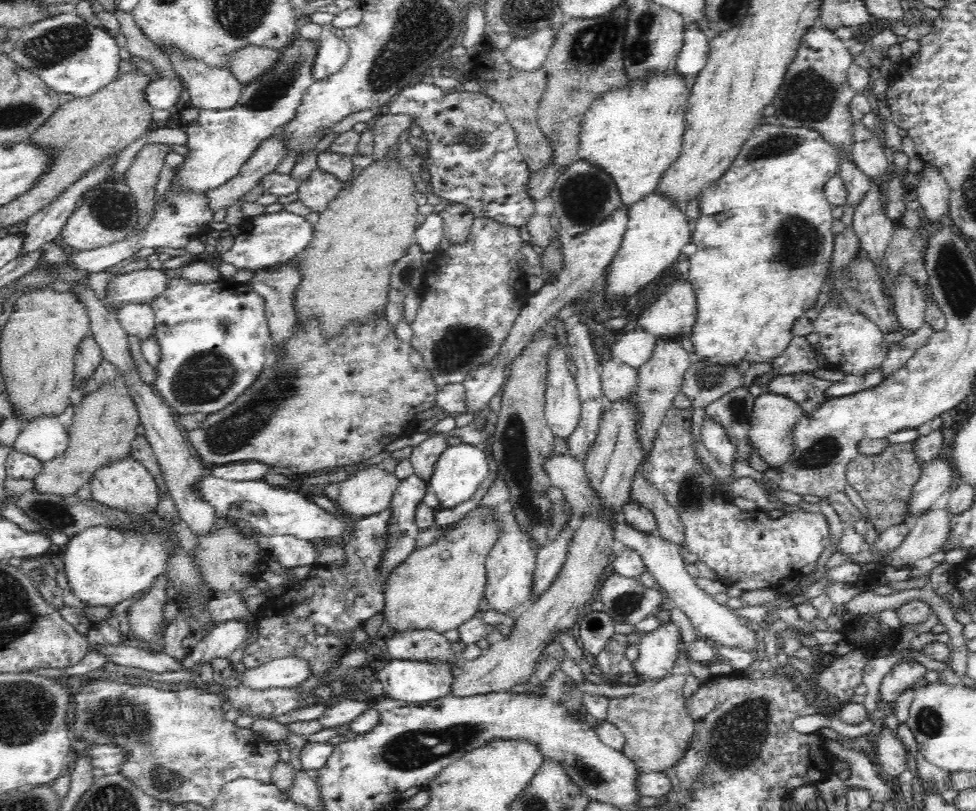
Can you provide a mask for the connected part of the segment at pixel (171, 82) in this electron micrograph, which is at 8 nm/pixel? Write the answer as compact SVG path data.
M179 76L154 80L147 89L148 103L158 110L174 110L185 97L185 82Z

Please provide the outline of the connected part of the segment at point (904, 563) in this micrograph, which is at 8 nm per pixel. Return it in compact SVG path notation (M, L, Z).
M930 508L910 523L906 541L882 561L891 568L913 569L919 560L928 559L941 550L951 530L949 508Z

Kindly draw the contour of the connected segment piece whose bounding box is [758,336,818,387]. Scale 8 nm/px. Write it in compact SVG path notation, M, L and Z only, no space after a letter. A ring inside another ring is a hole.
M796 336L792 337L786 350L774 360L769 362L770 370L761 374L758 378L760 384L768 387L772 379L787 374L799 373L800 371L812 371L818 366L813 350L804 346L802 339Z

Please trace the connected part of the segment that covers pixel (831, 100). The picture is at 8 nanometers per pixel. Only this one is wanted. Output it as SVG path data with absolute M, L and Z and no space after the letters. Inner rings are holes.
M818 25L805 35L803 44L794 64L790 66L783 86L773 98L776 125L786 128L809 128L817 132L822 141L834 147L840 153L837 162L837 174L842 177L847 190L847 203L856 204L869 189L870 177L853 162L852 150L854 136L854 119L850 113L850 102L857 95L850 87L848 72L853 63L853 56L834 31L828 31Z

